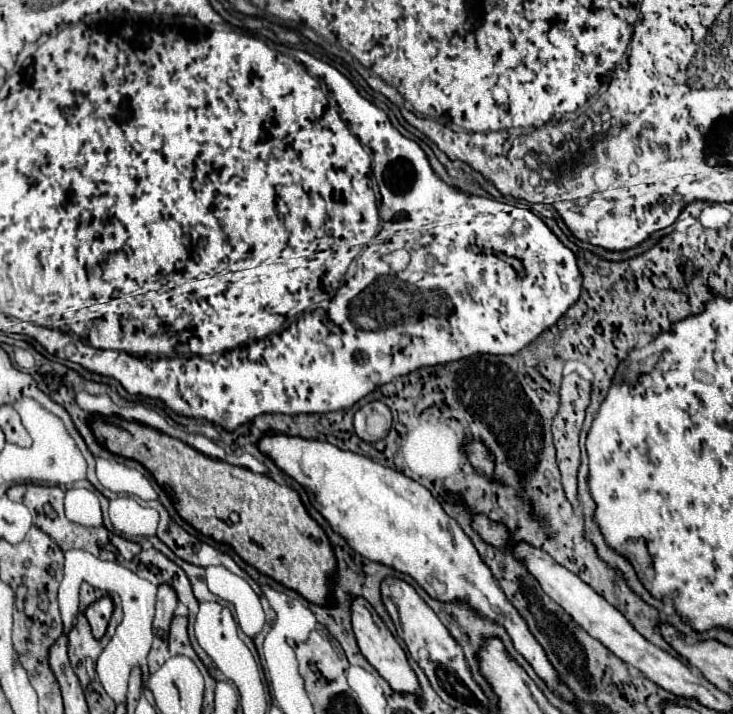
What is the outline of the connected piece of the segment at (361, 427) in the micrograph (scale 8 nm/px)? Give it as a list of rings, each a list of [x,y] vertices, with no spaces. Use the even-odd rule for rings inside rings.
[[[373,400],[365,406],[361,406],[355,412],[355,432],[365,442],[377,442],[383,440],[391,430],[391,410],[379,402]]]

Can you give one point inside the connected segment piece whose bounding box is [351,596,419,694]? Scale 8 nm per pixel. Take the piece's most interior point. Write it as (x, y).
(376, 643)

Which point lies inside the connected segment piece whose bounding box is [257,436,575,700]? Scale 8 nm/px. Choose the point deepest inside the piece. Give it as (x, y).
(385, 516)

